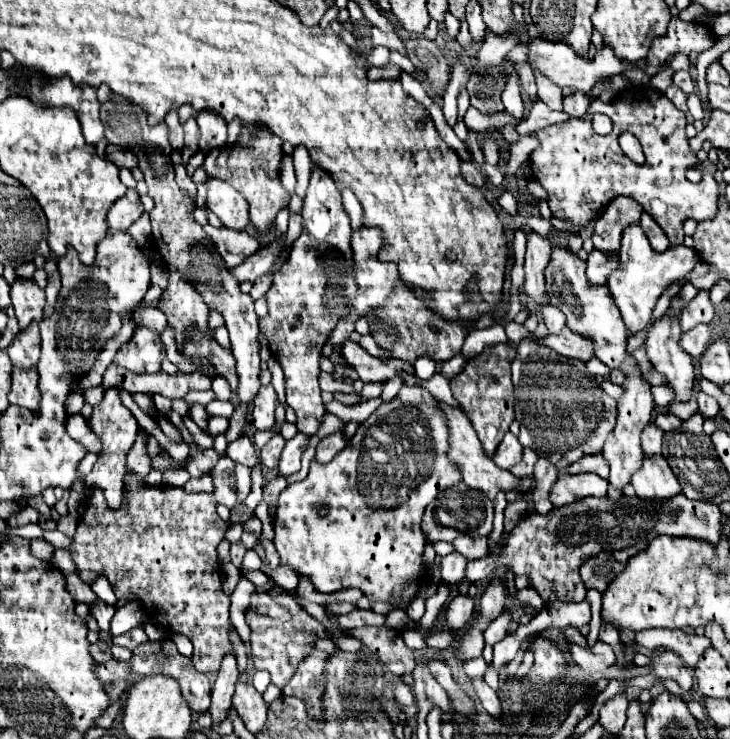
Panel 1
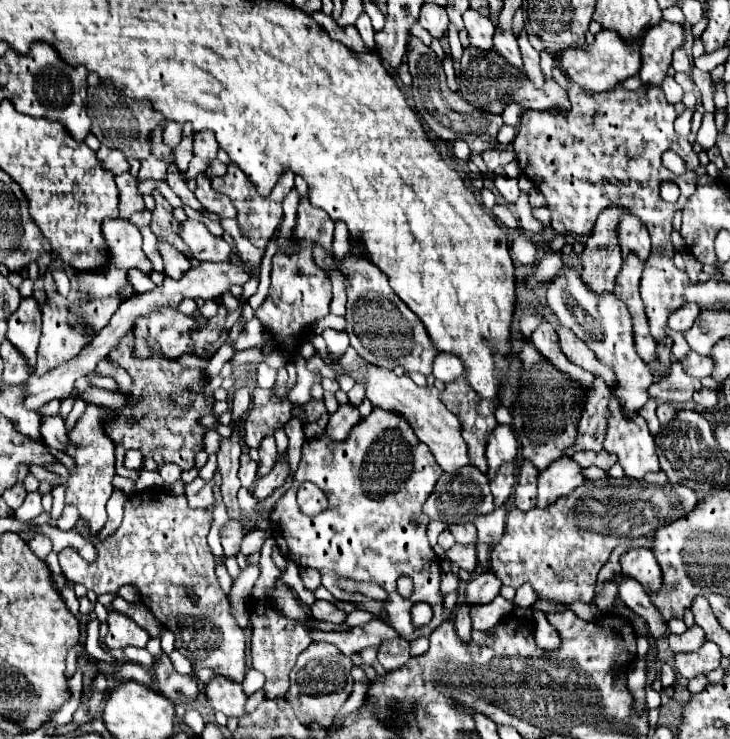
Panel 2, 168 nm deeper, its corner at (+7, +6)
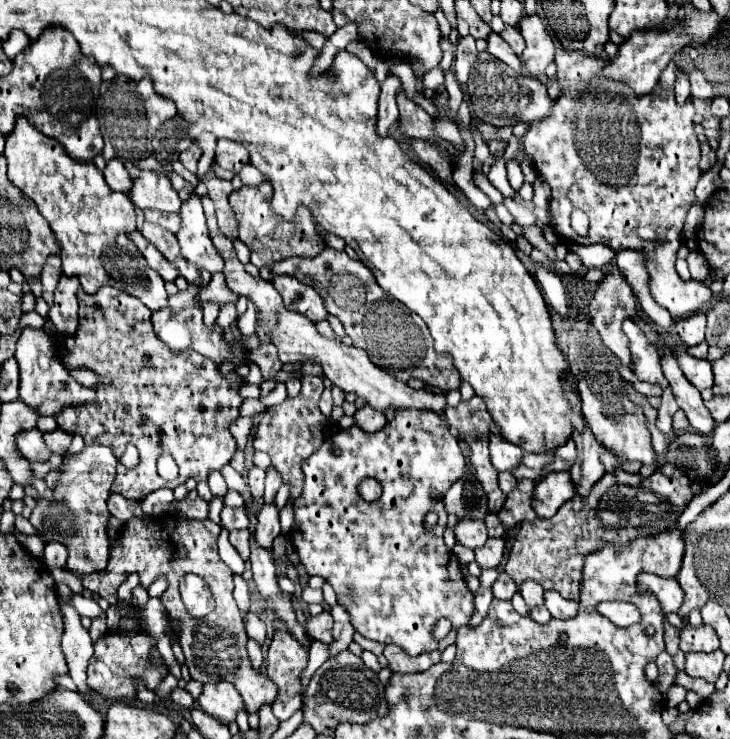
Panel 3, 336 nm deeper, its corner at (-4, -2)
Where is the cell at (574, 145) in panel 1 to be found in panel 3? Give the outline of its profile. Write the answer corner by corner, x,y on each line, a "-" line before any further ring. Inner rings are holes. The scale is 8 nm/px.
560,49
554,61
558,65
560,97
556,99
548,117
544,117
544,121
534,121
522,139
524,151
532,159
532,167
552,189
550,225
554,233
560,237
560,241
574,241
582,245
602,243
616,253
622,249
644,251
648,255
652,299
674,319
702,311
702,307
712,301
712,291
700,281
680,279
674,269
676,253
682,245
682,225
688,209
696,201
694,187
702,173
698,167
700,143
694,131
694,107
690,99
680,107
672,97
672,89
662,87
656,87
652,93
638,97
630,87
602,77
600,69
608,61
596,55
-
580,89
586,89
588,95
596,97
582,97
586,93
578,93
-
574,209
582,209
590,219
590,231
586,237
576,235
576,231
570,227
570,213

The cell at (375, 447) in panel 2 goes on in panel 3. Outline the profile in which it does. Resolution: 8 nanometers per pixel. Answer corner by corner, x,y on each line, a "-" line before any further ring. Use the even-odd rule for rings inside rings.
416,409
396,411
394,419
376,433
364,433
356,425
342,429
302,461
304,491
294,501
294,527
290,541
308,575
320,575
334,587
338,603
344,605
352,617
354,629
366,639
384,645
398,645
408,655
420,655
426,651
444,651
454,643
456,629
468,625
474,611
474,595
468,591
454,557
444,547
442,533
448,517
444,511
444,499
432,497
432,489
444,495
450,485
464,475
464,467
466,459
458,447
458,439
448,429
448,423
434,413
418,413
-
366,477
376,479
384,489
382,497
372,503
364,501
358,493
358,485
-
430,511
438,515
438,525
432,533
424,533
422,519
-
348,589
354,589
354,593
348,595
-
440,617
452,621
452,631
446,639
434,641
432,625

